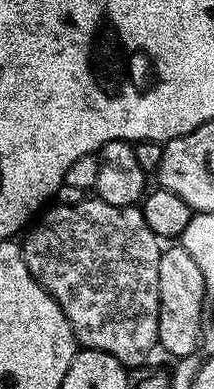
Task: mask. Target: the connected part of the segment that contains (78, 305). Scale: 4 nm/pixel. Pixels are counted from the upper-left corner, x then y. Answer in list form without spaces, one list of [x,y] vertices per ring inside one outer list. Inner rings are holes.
[[[89,196],[74,206],[57,204],[54,207],[54,210],[46,209],[28,227],[25,242],[20,243],[23,260],[31,276],[35,276],[37,283],[59,304],[73,326],[73,337],[82,347],[107,352],[126,368],[134,368],[152,350],[158,349],[162,239],[147,228],[147,220],[143,220],[143,212],[137,206],[116,206]]]

